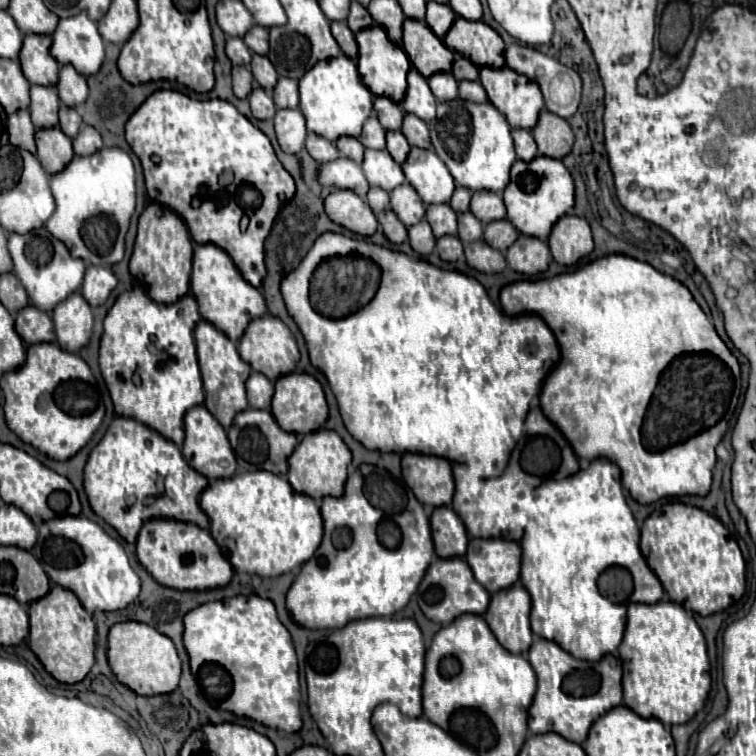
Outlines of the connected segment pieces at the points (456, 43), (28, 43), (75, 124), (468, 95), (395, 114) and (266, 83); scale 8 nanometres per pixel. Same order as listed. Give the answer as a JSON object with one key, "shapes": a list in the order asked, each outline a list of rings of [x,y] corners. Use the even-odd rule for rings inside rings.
{"shapes":[[[[457,17],[443,41],[449,49],[459,51],[477,67],[505,65],[505,43],[497,31],[483,21],[467,21]]],[[[25,35],[19,61],[25,77],[33,85],[57,87],[59,63],[53,59],[49,47],[51,47],[49,35]]],[[[61,105],[61,109],[59,109],[59,127],[61,127],[61,131],[65,131],[65,135],[69,135],[69,139],[75,139],[75,135],[79,133],[81,123],[83,123],[83,119],[79,117],[79,113],[75,109]]],[[[461,81],[459,83],[459,97],[473,101],[473,103],[487,103],[487,93],[479,81]]],[[[375,97],[373,99],[373,109],[381,121],[381,125],[389,131],[389,129],[401,129],[401,121],[403,121],[403,109],[393,103],[387,97]]],[[[253,55],[251,67],[253,67],[253,77],[257,79],[257,83],[259,83],[267,93],[271,93],[271,91],[275,89],[275,85],[277,85],[279,75],[277,75],[275,67],[269,63],[269,59],[263,57],[263,55]]]]}

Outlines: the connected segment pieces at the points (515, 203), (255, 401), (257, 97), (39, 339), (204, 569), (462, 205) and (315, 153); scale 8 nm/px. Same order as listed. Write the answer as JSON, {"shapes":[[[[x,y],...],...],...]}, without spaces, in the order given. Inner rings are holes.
{"shapes":[[[[537,155],[529,163],[517,159],[511,167],[511,183],[505,187],[503,199],[507,207],[507,219],[517,227],[517,231],[545,241],[557,219],[573,211],[575,183],[559,159],[549,159],[543,155]]],[[[253,371],[247,379],[247,399],[249,399],[249,407],[271,411],[273,383],[265,375]]],[[[255,83],[251,95],[249,95],[249,101],[251,101],[251,111],[253,111],[253,117],[257,119],[273,119],[273,115],[277,113],[277,107],[273,103],[273,99]]],[[[29,305],[17,313],[15,327],[27,345],[43,343],[43,341],[49,341],[49,343],[55,341],[53,319],[33,305]]],[[[173,519],[147,521],[137,537],[137,557],[139,563],[161,585],[179,591],[207,591],[225,587],[233,577],[233,567],[221,555],[221,549],[211,533],[193,523],[181,523]]],[[[457,187],[449,205],[457,211],[457,213],[465,213],[469,211],[469,201],[471,201],[471,191],[465,189],[465,187]]],[[[309,133],[307,135],[307,143],[305,143],[309,155],[317,161],[317,163],[329,163],[333,159],[339,157],[337,145],[333,141],[327,141],[325,137],[317,135],[317,133]]]]}

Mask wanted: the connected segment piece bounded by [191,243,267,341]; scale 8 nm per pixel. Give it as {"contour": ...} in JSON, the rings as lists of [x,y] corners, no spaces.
{"contour":[[[197,245],[193,253],[193,273],[191,273],[191,293],[197,299],[199,313],[205,321],[213,323],[219,331],[229,335],[229,339],[239,341],[245,327],[251,319],[257,319],[267,313],[265,299],[259,289],[249,285],[229,259],[225,251],[221,251],[217,245]]]}

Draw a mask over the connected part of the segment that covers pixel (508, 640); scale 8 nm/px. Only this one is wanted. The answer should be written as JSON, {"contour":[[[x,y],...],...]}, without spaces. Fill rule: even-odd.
{"contour":[[[521,583],[497,591],[491,595],[489,609],[485,613],[485,621],[489,623],[493,635],[507,651],[515,655],[525,655],[531,647],[533,633],[529,627],[529,611],[531,599]]]}

